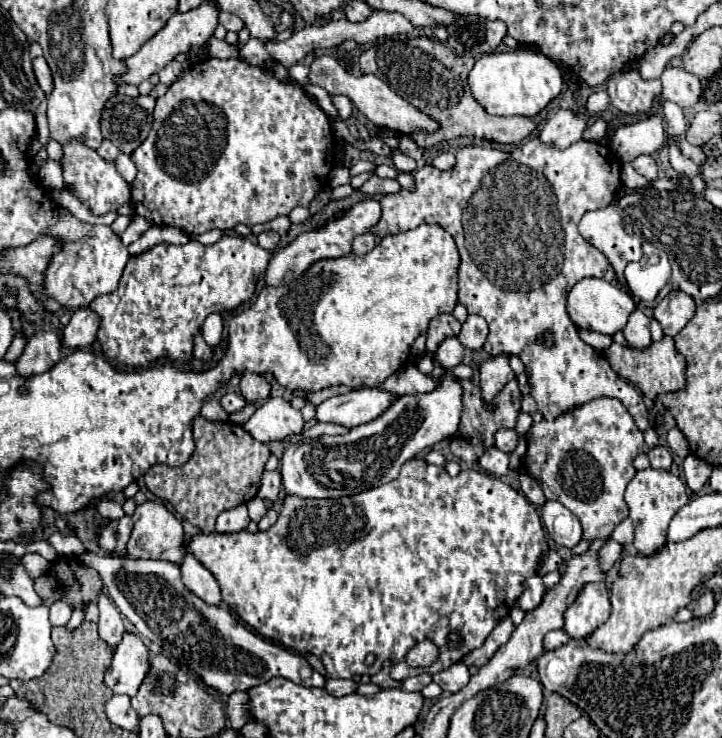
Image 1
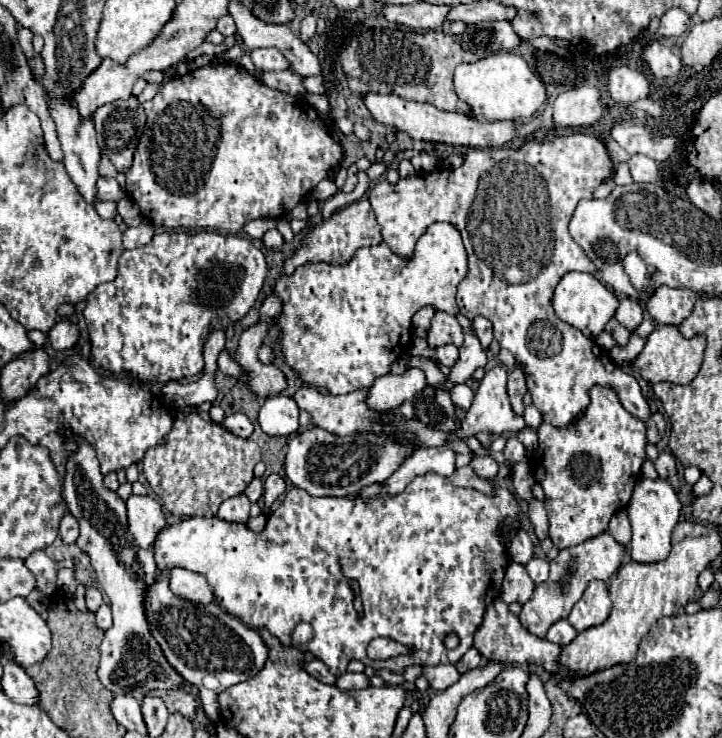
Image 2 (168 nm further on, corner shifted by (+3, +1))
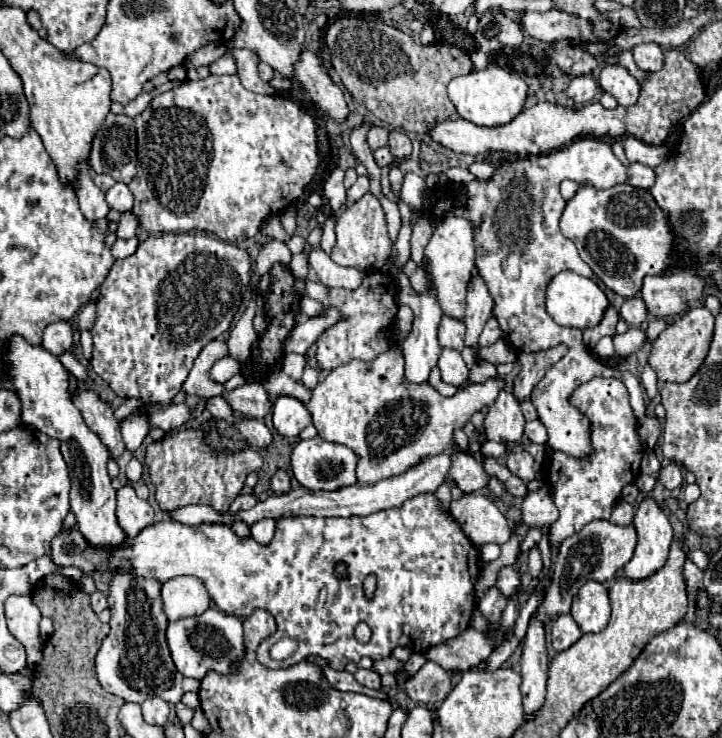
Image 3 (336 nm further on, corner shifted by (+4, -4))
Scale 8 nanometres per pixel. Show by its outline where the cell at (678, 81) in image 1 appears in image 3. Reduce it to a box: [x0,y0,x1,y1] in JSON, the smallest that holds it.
[631,42,663,72]

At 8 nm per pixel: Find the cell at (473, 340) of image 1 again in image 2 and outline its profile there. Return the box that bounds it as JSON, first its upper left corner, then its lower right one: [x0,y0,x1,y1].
[470,317,492,349]

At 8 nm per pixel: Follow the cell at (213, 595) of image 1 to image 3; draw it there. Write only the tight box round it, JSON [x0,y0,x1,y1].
[161,576,211,622]

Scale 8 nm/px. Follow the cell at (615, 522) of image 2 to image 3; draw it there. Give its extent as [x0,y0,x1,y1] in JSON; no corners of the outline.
[611,502,635,526]

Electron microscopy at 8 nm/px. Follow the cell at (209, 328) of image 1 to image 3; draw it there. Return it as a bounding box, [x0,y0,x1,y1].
[209,356,241,384]

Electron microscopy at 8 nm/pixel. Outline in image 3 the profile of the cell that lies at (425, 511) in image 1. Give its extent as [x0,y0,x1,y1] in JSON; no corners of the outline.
[49,494,481,670]

